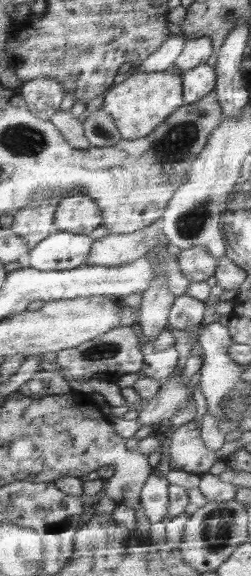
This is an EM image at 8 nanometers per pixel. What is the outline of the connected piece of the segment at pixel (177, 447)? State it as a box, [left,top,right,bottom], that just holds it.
[170,421,218,474]

